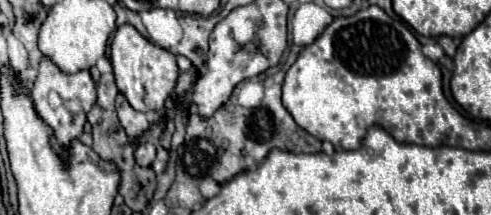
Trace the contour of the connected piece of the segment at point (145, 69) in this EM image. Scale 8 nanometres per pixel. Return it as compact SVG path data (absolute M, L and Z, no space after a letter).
M124 24L116 30L116 36L112 40L112 68L118 90L126 96L130 106L140 112L160 110L166 104L166 100L172 96L178 78L178 66L174 54L146 40L130 24Z

